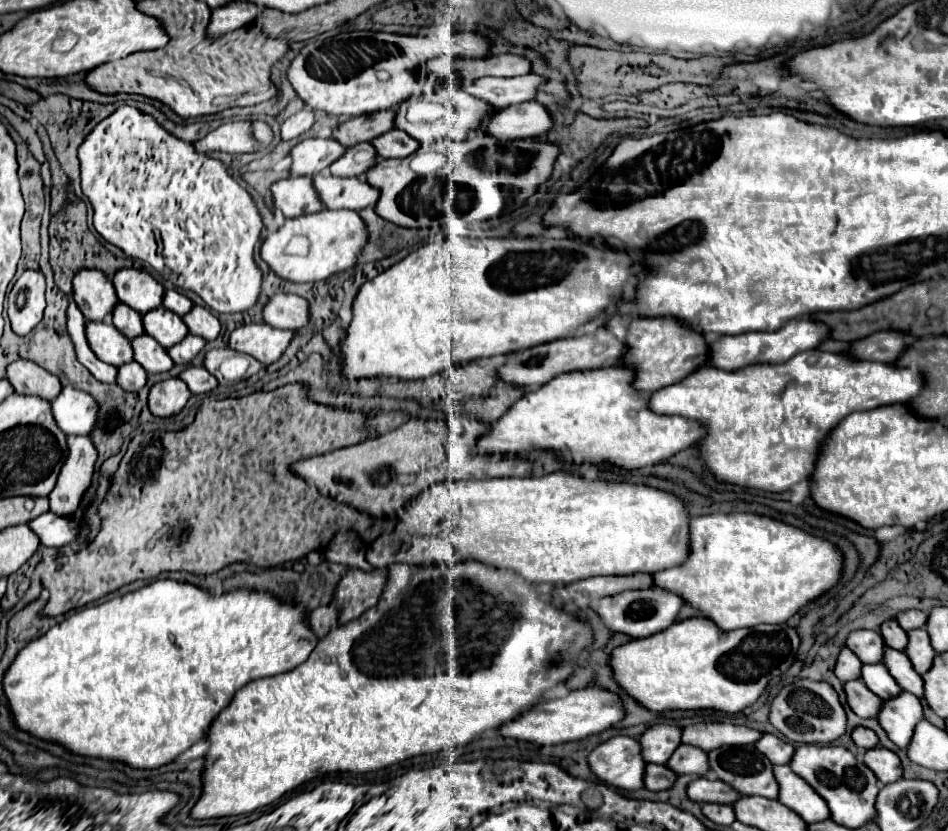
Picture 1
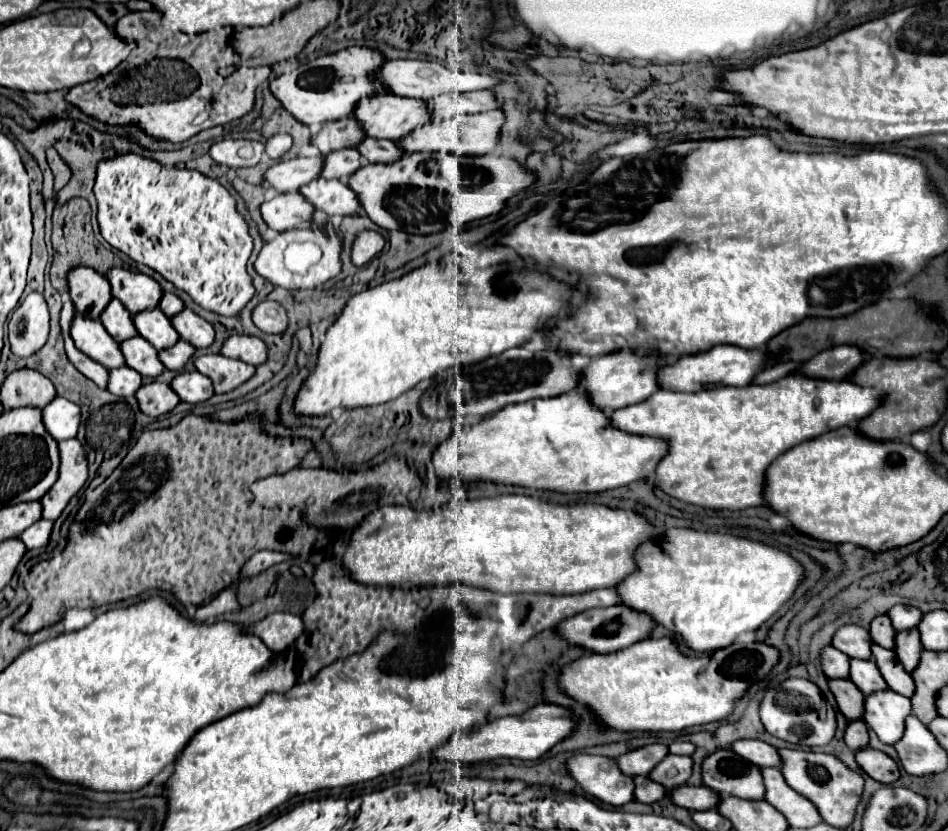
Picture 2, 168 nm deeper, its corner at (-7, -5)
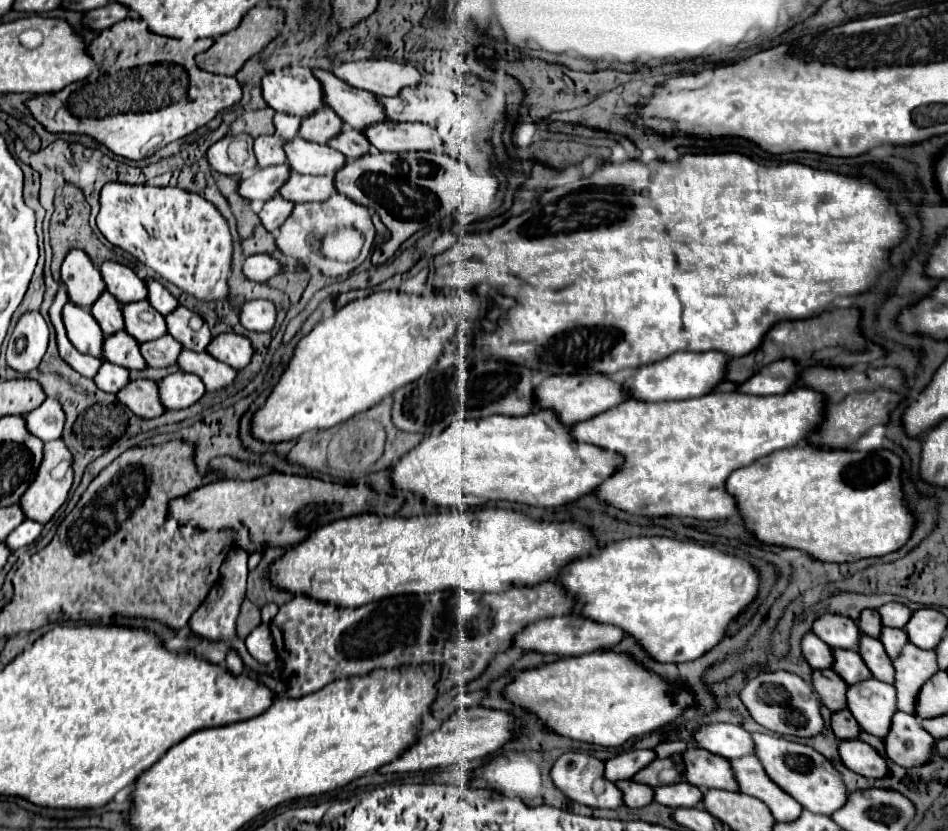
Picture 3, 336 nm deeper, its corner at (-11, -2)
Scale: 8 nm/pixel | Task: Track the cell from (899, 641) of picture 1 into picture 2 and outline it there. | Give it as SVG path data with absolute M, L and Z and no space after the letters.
M878 615L878 617L872 619L870 637L872 637L874 643L878 643L880 647L886 647L886 649L892 649L892 635L896 635L896 633L890 625L888 615Z

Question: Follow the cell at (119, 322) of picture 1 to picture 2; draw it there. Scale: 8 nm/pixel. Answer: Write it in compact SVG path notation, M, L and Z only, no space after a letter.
M114 297L102 311L100 323L116 341L124 341L124 339L130 339L136 335L136 327L132 323L132 313L128 313L128 309Z

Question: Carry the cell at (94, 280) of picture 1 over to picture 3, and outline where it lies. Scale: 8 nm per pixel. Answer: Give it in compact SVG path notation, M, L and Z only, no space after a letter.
M80 250L68 252L68 256L64 258L62 282L68 288L70 302L78 304L84 310L90 310L92 304L100 298L100 292L106 290L100 270Z

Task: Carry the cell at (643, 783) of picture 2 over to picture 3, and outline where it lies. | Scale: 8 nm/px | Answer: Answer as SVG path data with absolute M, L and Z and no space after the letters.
M620 780L616 784L624 794L624 804L630 808L640 808L654 800L654 788L650 788L646 784L640 784L634 780Z

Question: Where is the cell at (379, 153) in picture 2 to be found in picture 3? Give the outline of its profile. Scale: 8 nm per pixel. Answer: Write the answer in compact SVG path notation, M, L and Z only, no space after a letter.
M344 128L344 130L342 130L336 138L332 138L328 144L330 144L334 150L342 152L348 160L360 158L360 156L368 154L370 148L372 148L372 146L368 144L368 138L366 138L362 132L352 130L352 128Z

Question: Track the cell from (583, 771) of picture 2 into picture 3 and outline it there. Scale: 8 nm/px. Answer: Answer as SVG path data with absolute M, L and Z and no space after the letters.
M566 752L562 754L556 764L552 766L552 780L554 784L568 796L570 800L576 800L584 806L592 808L618 808L622 804L620 788L616 788L616 782L604 780L604 762L588 756L584 752Z

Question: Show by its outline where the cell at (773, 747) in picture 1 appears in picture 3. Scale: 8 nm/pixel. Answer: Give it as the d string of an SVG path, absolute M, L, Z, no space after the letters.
M702 724L694 732L694 746L710 750L718 756L726 756L728 760L756 754L756 746L752 746L752 736L732 724Z

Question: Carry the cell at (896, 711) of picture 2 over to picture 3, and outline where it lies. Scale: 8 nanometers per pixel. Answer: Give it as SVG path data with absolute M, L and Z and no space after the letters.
M864 680L848 688L848 710L868 734L884 738L896 714L896 688L880 680Z

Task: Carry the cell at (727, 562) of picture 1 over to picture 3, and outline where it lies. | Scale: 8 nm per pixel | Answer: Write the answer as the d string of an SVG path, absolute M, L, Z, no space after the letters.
M638 536L568 564L558 584L580 600L578 614L620 626L660 662L688 662L726 638L728 626L756 600L760 574L750 560L714 546Z

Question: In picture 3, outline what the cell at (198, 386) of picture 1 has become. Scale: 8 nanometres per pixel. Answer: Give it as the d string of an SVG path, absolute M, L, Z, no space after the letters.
M174 372L162 378L158 384L160 384L160 400L166 410L188 408L194 402L198 402L206 392L202 380L188 372Z

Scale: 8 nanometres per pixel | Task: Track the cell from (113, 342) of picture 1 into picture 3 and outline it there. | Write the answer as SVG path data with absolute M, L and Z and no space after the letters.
M68 302L64 306L62 318L64 318L64 326L66 326L66 332L68 332L70 342L82 354L104 358L102 356L104 332L100 332L100 324L96 324L96 318L92 318L90 312L86 312L80 306Z

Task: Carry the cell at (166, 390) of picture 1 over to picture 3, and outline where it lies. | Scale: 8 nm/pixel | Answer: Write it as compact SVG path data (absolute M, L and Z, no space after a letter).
M132 380L132 384L118 392L118 400L140 418L156 418L164 412L154 380Z

